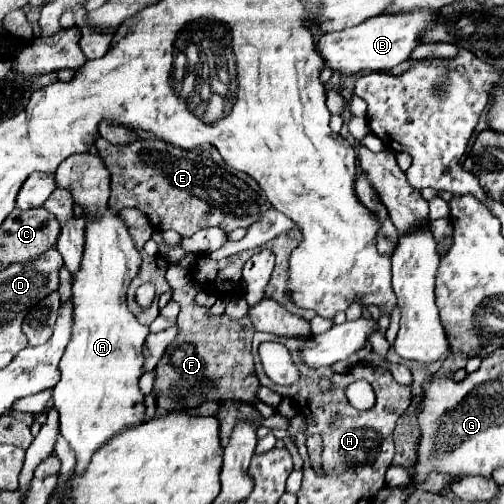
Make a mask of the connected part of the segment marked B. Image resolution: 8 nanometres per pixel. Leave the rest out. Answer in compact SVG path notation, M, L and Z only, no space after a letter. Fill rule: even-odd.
M411 11L399 15L377 15L347 31L321 35L317 53L323 65L339 75L355 75L359 71L383 71L409 59L411 51L419 45L419 31L431 27L431 11Z

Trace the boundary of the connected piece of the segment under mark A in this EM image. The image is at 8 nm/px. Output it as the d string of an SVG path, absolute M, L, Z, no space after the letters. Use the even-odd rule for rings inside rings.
M113 209L107 211L91 211L85 217L85 249L79 271L73 275L73 327L71 327L71 341L61 357L59 371L61 379L53 389L55 409L59 411L61 419L61 435L69 441L69 445L77 453L77 473L83 473L91 455L103 447L115 433L141 423L145 405L143 393L139 391L139 377L143 375L143 353L141 345L149 335L149 327L139 325L135 315L129 313L125 303L125 291L133 277L139 273L143 259L135 241L129 235L127 225Z

